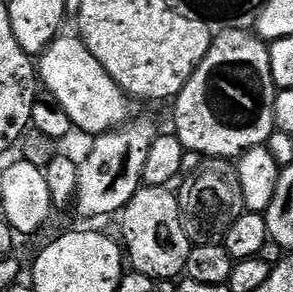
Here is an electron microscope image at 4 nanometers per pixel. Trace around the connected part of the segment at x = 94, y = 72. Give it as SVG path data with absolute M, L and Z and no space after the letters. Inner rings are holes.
M73 34L65 35L51 40L37 60L36 71L40 76L41 86L43 83L50 90L47 91L49 98L55 99L64 109L64 113L68 113L71 124L77 130L79 127L80 130L87 131L90 137L97 137L103 131L111 130L110 110L124 99L124 95L118 90L104 65L100 65L96 57L92 57L81 38Z

